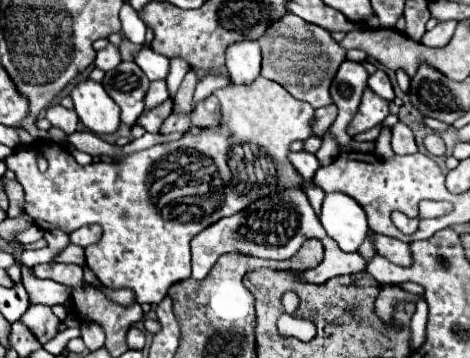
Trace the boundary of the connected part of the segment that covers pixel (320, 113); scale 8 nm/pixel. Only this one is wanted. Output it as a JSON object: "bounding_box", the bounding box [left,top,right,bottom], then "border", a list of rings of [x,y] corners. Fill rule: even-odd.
{"bounding_box":[313,103,337,135],"border":[[[331,103],[331,105],[325,105],[325,107],[319,107],[315,111],[315,125],[313,125],[313,133],[315,135],[323,135],[323,129],[329,129],[331,123],[335,121],[337,117],[337,107]]]}

